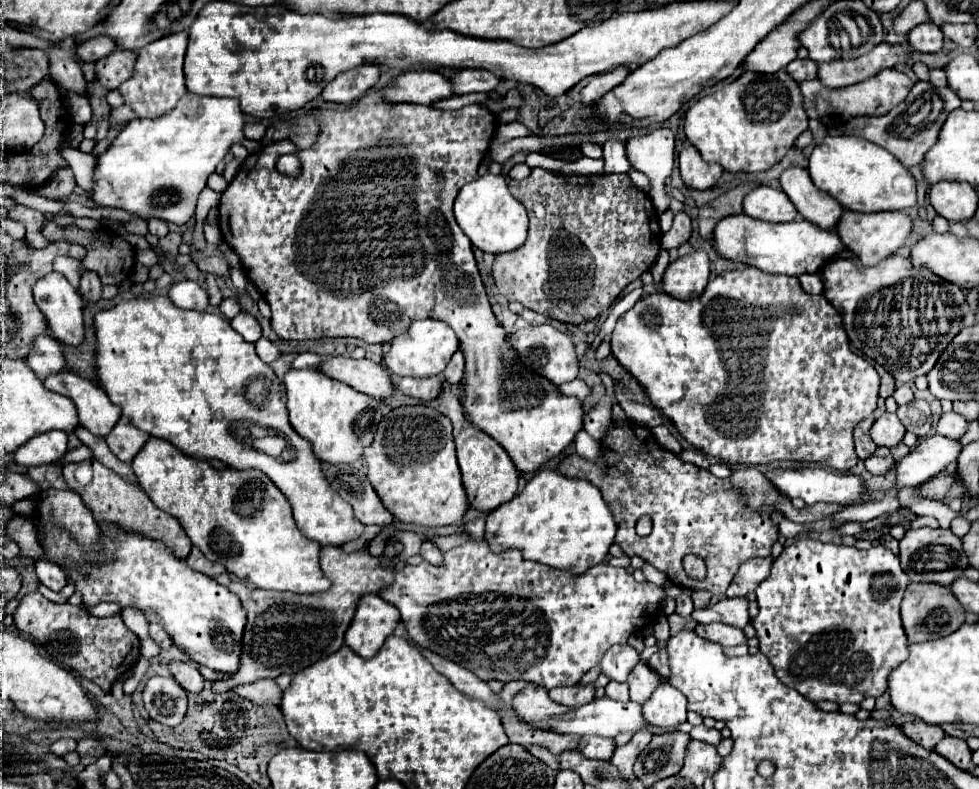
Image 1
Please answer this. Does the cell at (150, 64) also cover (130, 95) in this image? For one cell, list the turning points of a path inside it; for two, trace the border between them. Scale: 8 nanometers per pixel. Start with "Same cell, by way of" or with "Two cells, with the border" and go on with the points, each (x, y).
Same cell, by way of (134, 85)

